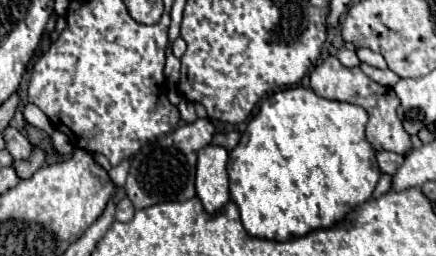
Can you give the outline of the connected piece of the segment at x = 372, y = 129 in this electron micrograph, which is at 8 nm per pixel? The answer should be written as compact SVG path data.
M326 57L314 71L310 73L310 87L316 95L324 99L334 101L346 101L360 105L368 113L368 125L366 125L366 139L376 151L394 151L394 153L408 153L412 149L410 135L404 131L396 107L400 105L396 93L390 87L382 87L376 81L372 81L360 67L344 67L336 57Z

